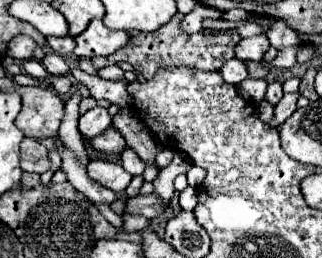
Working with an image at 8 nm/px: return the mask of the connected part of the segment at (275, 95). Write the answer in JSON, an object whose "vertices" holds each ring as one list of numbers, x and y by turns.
{"vertices":[[279,81,271,83,271,85,269,85,269,89,267,89,267,93,265,93,265,101,269,101,271,105,277,105,277,103,281,101,281,97,283,97,281,83,279,83]]}

